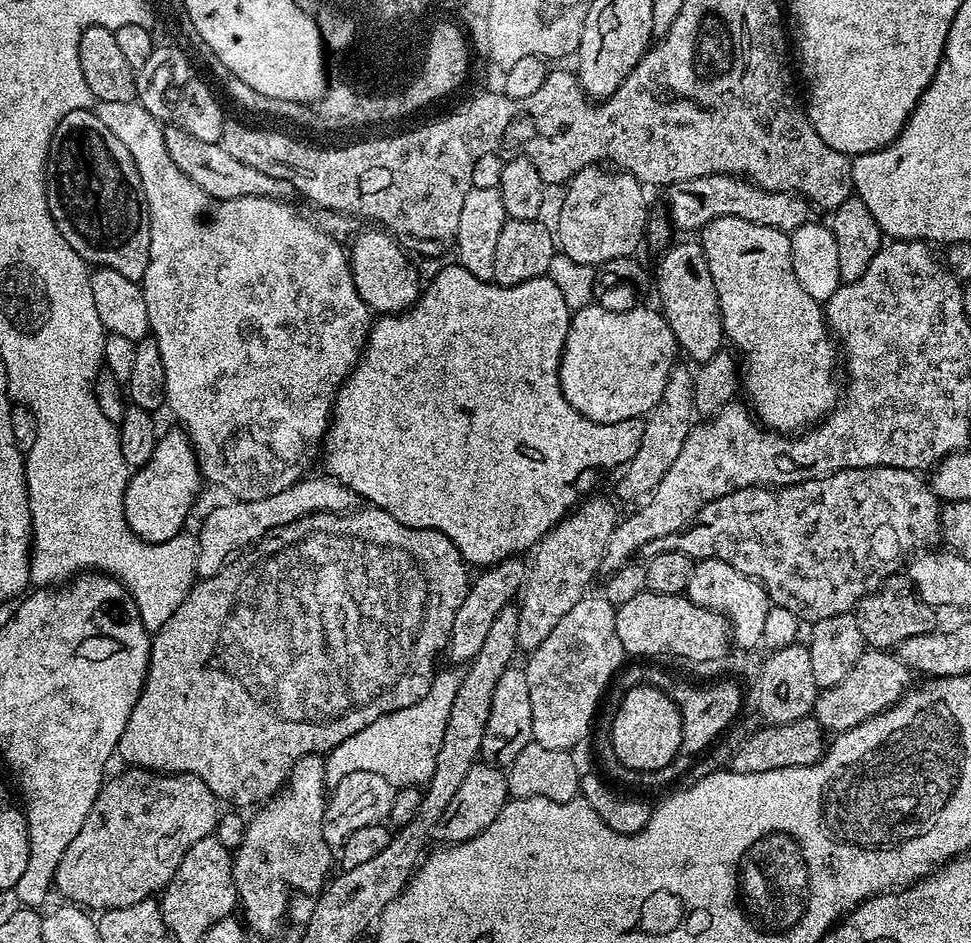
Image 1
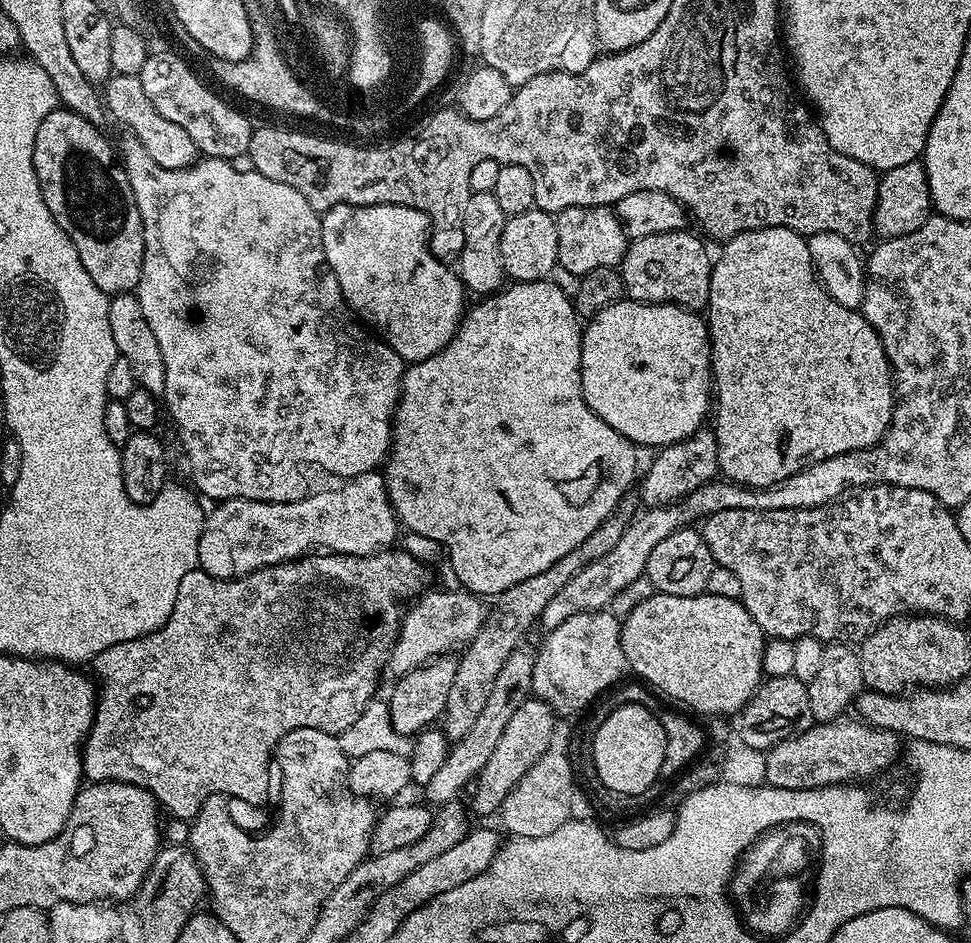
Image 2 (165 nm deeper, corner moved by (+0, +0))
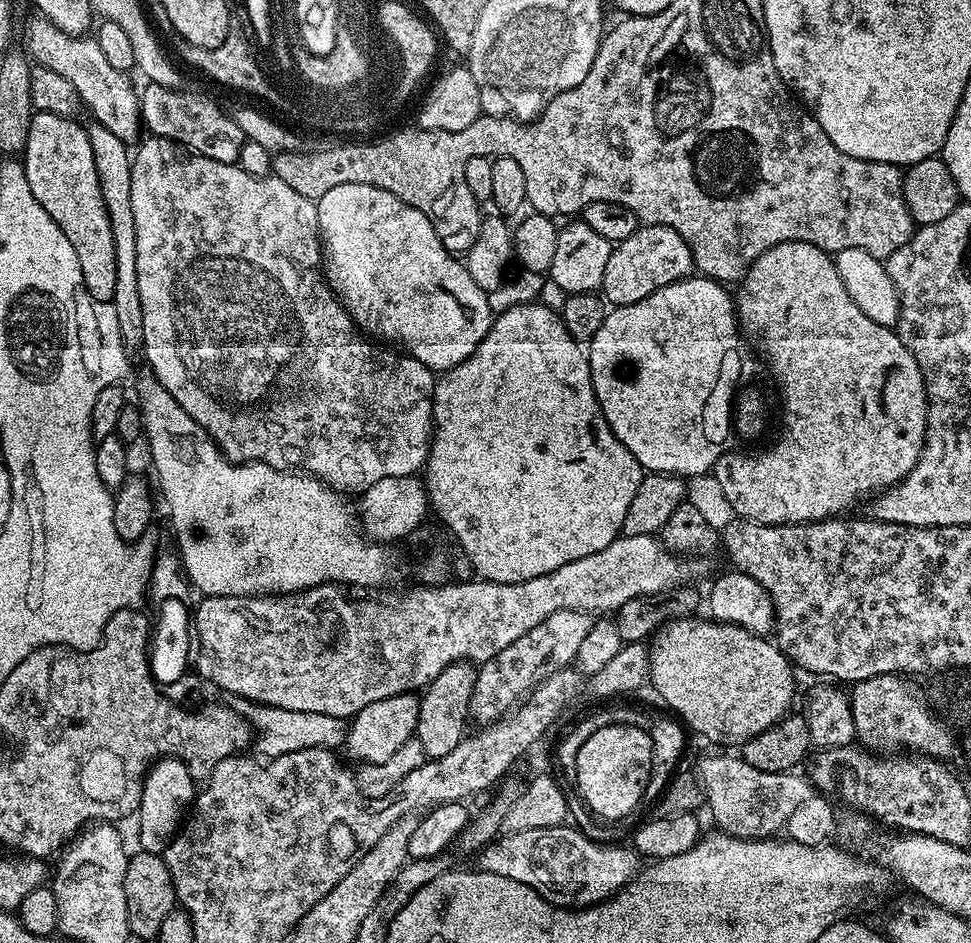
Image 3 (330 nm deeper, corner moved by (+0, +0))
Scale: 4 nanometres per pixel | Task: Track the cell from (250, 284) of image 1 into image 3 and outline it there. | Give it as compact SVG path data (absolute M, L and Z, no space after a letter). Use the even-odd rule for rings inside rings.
M149 135L149 136L148 136L148 137L147 137L147 138L144 138L144 139L141 139L141 140L140 140L140 141L139 141L139 144L138 144L138 147L137 147L137 148L136 148L136 149L135 149L135 152L134 152L134 155L133 155L133 156L132 156L132 173L131 173L131 174L130 174L130 206L131 206L131 207L132 207L132 208L133 208L133 209L134 209L134 227L135 227L135 229L136 229L136 233L138 233L138 295L140 295L140 296L141 296L141 297L142 297L142 330L143 330L143 331L144 331L144 346L143 346L143 349L142 349L142 356L145 356L145 358L146 358L146 359L148 359L148 364L149 364L149 366L150 366L150 367L152 367L152 368L149 368L149 369L150 369L150 372L151 372L151 375L153 375L153 376L156 376L156 377L157 377L157 378L158 378L158 382L162 382L162 386L166 386L166 390L170 390L170 398L174 398L174 399L175 399L175 400L177 400L177 401L178 401L178 406L182 406L182 410L186 410L186 414L190 414L190 418L194 418L194 422L198 422L198 426L202 426L202 427L203 427L203 428L205 428L205 430L207 430L207 431L208 431L208 433L209 433L209 434L210 434L210 438L211 438L211 439L212 439L212 440L213 440L213 442L214 442L214 443L215 443L215 444L217 444L217 445L218 445L218 446L219 446L219 447L220 447L220 450L221 450L221 452L223 452L223 454L224 454L224 457L225 457L225 458L226 458L226 459L228 459L228 460L232 460L232 461L234 461L234 462L235 462L235 464L250 464L250 463L253 463L253 462L263 462L263 463L266 463L266 464L270 464L270 465L272 465L272 467L273 467L273 468L283 468L283 469L285 469L285 470L303 470L303 471L304 471L304 472L305 472L305 473L308 473L308 474L311 474L311 475L313 475L313 476L315 476L315 477L316 477L316 479L317 479L317 480L321 480L321 481L322 481L322 483L324 483L324 484L328 484L328 485L330 485L330 486L331 486L331 488L335 488L335 489L336 489L336 491L337 491L337 492L339 492L339 493L341 493L341 494L353 494L353 493L352 493L352 492L356 492L356 493L355 493L355 494L362 494L362 493L363 493L363 492L365 492L365 490L366 490L366 489L367 489L367 488L369 488L369 487L370 487L370 486L374 486L374 482L382 482L382 478L402 478L402 477L403 477L403 476L414 476L414 475L417 475L417 473L419 473L419 472L420 472L420 471L421 471L421 469L423 469L423 468L424 468L424 467L425 467L425 465L427 465L427 463L428 463L428 453L429 453L429 451L430 451L430 449L431 449L431 447L432 447L432 433L433 433L433 431L434 431L434 425L433 425L433 422L432 422L432 399L433 399L433 398L434 398L434 390L435 390L435 389L436 389L436 382L437 382L437 377L436 377L436 376L435 376L435 375L434 375L434 373L433 373L433 371L432 371L432 369L431 369L431 368L427 368L427 367L426 367L426 366L425 366L425 365L424 365L424 364L423 364L423 363L422 363L422 362L418 362L418 361L417 361L417 360L416 360L416 359L414 359L414 358L413 358L413 356L409 356L409 355L407 355L407 354L401 354L401 353L400 353L400 352L399 352L399 351L396 351L396 350L385 350L385 349L384 349L384 348L383 348L383 347L380 347L380 346L377 346L377 345L376 345L376 344L375 344L375 343L373 343L373 341L372 341L372 340L371 340L371 339L369 339L369 337L368 337L368 336L367 336L367 335L365 335L365 333L364 333L364 332L363 332L363 331L361 331L361 329L359 329L359 328L357 328L357 326L356 326L356 324L355 324L355 323L354 323L354 322L353 322L353 321L352 321L352 317L351 317L351 316L349 316L349 315L348 315L348 311L346 311L346 310L345 310L345 309L344 309L344 307L343 307L343 306L341 306L341 304L340 304L340 301L339 301L339 300L337 300L337 298L336 298L336 296L335 296L335 294L334 294L334 293L332 293L332 290L331 290L331 288L329 288L329 287L328 287L328 281L327 281L327 280L325 280L325 279L324 279L324 274L323 274L323 271L322 271L322 249L321 249L321 246L320 246L320 227L319 227L319 226L318 226L318 210L317 210L317 209L316 209L316 201L315 201L315 200L311 200L311 199L310 199L310 198L306 198L306 197L305 197L305 196L303 196L303 195L302 195L302 194L298 194L298 190L294 190L294 189L293 189L293 188L291 188L291 186L286 186L286 182L282 182L282 181L281 181L281 180L280 180L280 179L278 179L278 177L276 177L276 175L274 175L274 174L267 174L267 175L268 175L268 176L251 176L251 174L250 174L250 173L248 173L248 172L247 172L247 170L246 170L246 169L244 169L244 168L240 168L240 167L241 167L241 165L240 165L240 164L239 164L239 163L234 163L234 164L227 164L227 163L226 163L226 162L214 162L214 161L213 161L213 160L211 160L211 159L210 159L210 158L206 158L206 157L205 157L205 156L198 156L198 155L193 155L193 156L192 156L192 157L191 157L191 159L192 159L192 160L183 160L183 158L182 158L182 157L180 157L180 156L179 156L179 154L178 154L178 153L176 153L176 151L178 151L178 148L177 148L177 145L176 145L176 144L175 144L175 143L173 143L173 141L170 141L170 140L164 140L164 139L162 139L162 137L160 137L160 136L154 136L154 135Z

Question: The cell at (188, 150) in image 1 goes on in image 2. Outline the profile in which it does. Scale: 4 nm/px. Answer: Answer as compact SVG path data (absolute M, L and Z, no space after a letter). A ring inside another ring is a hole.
M115 74L109 76L102 88L102 99L106 105L107 115L111 119L113 116L118 123L125 124L130 135L138 138L138 142L142 142L142 146L146 148L146 154L150 154L150 158L154 158L158 166L166 170L178 170L196 163L198 153L193 140L190 139L190 134L186 134L182 126L170 122L170 118L158 114L158 110L154 110L154 102L146 98L139 76Z

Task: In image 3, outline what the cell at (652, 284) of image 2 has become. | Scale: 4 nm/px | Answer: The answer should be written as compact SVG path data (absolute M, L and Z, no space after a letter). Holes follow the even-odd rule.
M646 224L637 227L630 238L619 241L613 247L609 260L606 261L606 274L602 274L599 291L609 305L621 308L634 302L642 302L654 290L662 290L662 286L670 286L679 280L693 275L694 265L690 246L670 226Z

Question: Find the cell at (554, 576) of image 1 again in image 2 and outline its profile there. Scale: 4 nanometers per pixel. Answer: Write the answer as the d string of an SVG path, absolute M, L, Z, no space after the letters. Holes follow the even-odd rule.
M528 646L516 648L510 654L510 658L506 658L506 663L498 673L498 678L494 678L494 690L490 690L490 699L486 701L486 706L478 714L474 726L461 740L451 745L448 756L439 767L439 771L435 772L434 778L422 785L422 792L425 796L423 799L429 805L439 806L453 803L459 797L456 795L475 781L482 766L490 762L490 754L494 754L494 746L498 746L498 738L502 738L502 730L506 730L506 722L510 722L514 710L518 710L518 706L522 706L522 702L533 695L532 675L535 661L536 652L528 649Z

